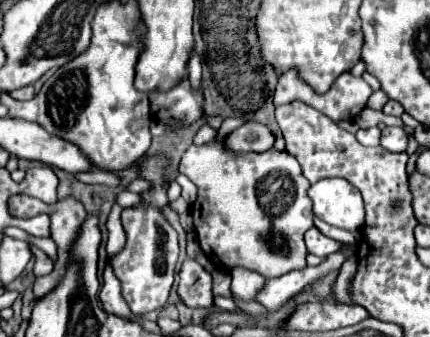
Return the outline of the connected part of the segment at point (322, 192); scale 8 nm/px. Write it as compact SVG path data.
M322 179L308 191L314 201L314 215L328 225L360 231L364 227L364 203L360 191L346 179Z

